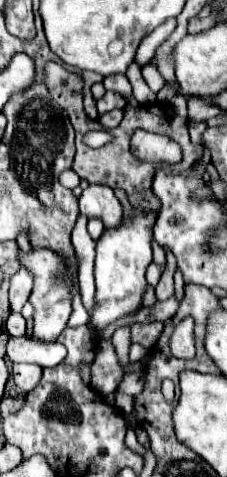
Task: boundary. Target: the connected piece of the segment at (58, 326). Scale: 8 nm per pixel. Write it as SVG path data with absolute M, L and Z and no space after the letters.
M19 248L19 262L23 268L27 268L33 274L33 292L29 296L29 302L35 308L33 336L45 342L55 342L59 334L65 330L67 320L71 316L71 288L77 282L79 260L75 260L73 268L69 268L65 260L59 258L57 252L51 252L51 248L31 248L29 252L23 252Z

